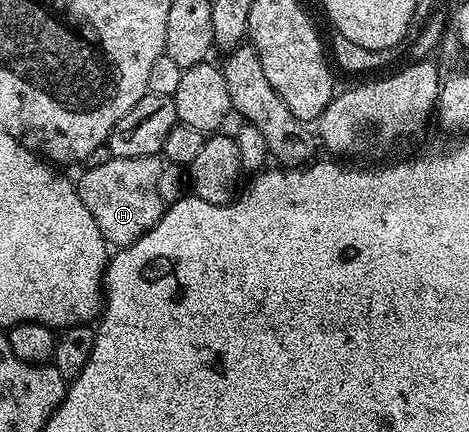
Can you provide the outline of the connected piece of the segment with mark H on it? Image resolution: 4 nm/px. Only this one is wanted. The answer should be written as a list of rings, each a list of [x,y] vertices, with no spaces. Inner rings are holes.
[[[159,156],[113,158],[96,166],[88,165],[87,171],[77,178],[81,204],[89,208],[103,239],[115,248],[133,244],[147,230],[152,230],[161,220],[165,209],[163,194],[159,191],[159,177],[165,162]]]

